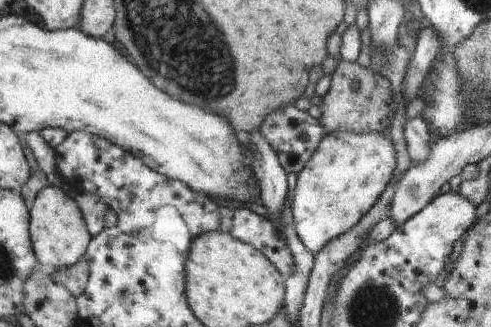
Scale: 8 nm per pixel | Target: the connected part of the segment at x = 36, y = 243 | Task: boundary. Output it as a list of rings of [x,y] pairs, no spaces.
[[[47,185],[35,197],[30,206],[31,222],[29,232],[31,242],[36,249],[37,260],[50,271],[77,264],[88,250],[91,235],[87,230],[82,212],[79,212],[75,199],[72,199],[60,187]]]

